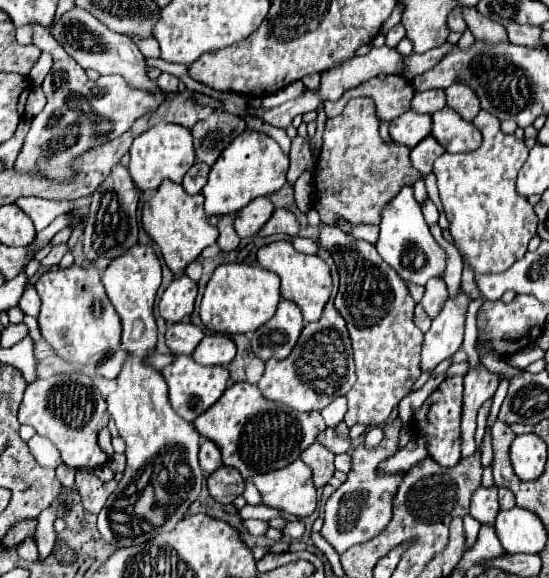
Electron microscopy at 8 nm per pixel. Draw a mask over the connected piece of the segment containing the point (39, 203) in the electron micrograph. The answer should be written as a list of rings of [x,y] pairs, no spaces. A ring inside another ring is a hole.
[[[93,194],[77,200],[46,200],[46,198],[30,196],[30,198],[18,198],[16,204],[32,218],[36,230],[44,230],[58,214],[64,214],[68,210],[80,210],[87,214],[90,209]]]

